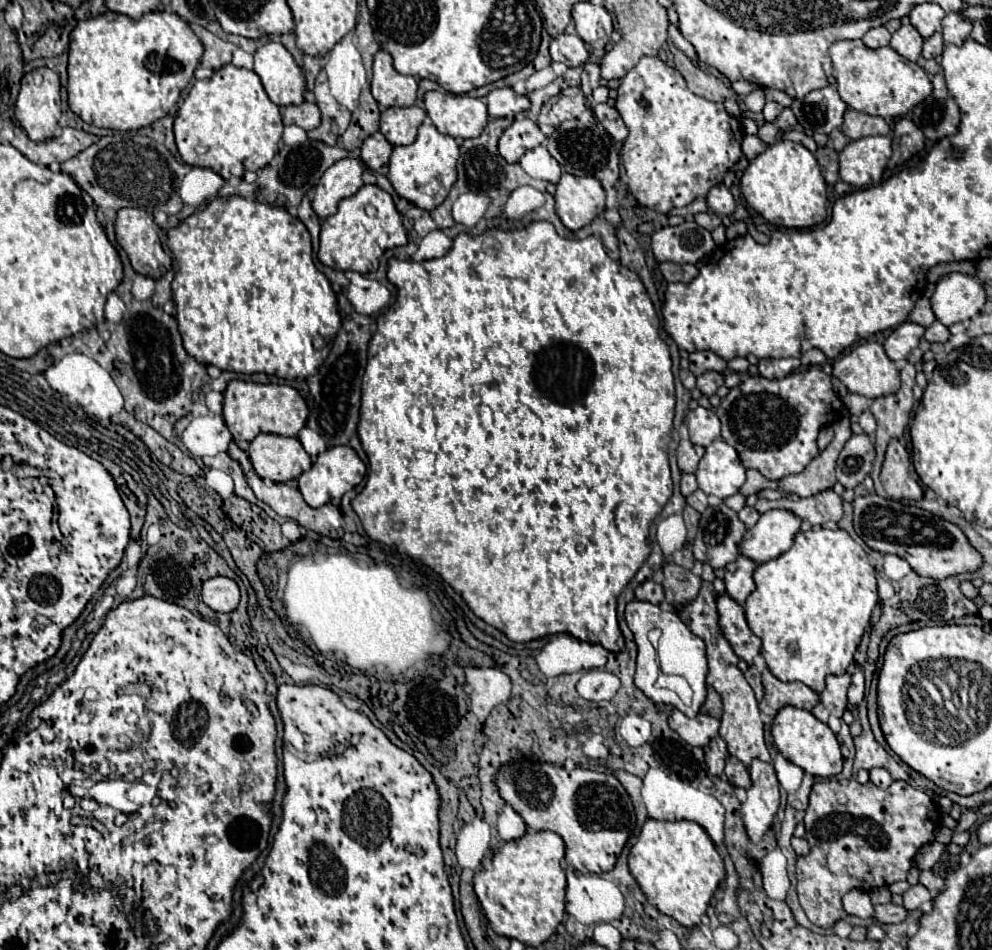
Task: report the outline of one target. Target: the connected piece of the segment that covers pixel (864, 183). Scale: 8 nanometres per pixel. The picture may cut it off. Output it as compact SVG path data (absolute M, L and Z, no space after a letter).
M862 137L858 141L850 141L844 151L840 151L840 177L842 181L854 187L872 187L882 181L884 167L892 155L892 139L890 137Z

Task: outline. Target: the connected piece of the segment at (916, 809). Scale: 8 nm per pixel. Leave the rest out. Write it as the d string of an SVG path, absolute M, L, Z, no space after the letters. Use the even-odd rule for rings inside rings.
M856 779L818 781L812 787L804 817L810 855L798 857L796 863L798 899L808 919L830 929L846 915L842 895L852 887L868 891L868 885L882 887L906 881L914 855L934 839L938 819L938 805L906 781L894 781L888 789L880 789L870 781L860 785ZM800 859L806 875L800 875Z

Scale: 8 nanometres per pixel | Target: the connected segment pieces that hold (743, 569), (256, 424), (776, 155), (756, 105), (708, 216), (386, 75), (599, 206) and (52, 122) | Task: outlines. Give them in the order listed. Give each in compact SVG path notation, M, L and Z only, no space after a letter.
M740 555L736 561L726 565L726 575L724 575L726 593L738 599L738 603L744 603L746 597L754 591L754 579L752 579L754 569L756 561L748 559L746 555Z
M234 379L224 391L224 423L236 441L252 441L260 433L274 433L284 437L296 437L306 425L308 405L302 395L290 385L254 383Z
M780 139L752 159L740 179L740 191L748 205L776 227L806 229L826 219L826 183L816 157L800 143Z
M756 89L756 91L752 91L750 95L746 95L744 103L746 103L746 107L748 107L750 111L762 111L762 107L764 107L764 103L766 103L762 89Z
M706 211L706 213L696 213L694 215L694 219L696 219L696 223L698 225L702 225L702 227L706 227L708 231L712 231L712 229L716 229L722 221L720 221L720 217L714 213L714 211Z
M378 51L374 55L374 77L372 95L382 107L410 107L416 101L418 83L414 77L402 75L392 67L392 57L388 51Z
M562 173L562 179L556 183L554 197L558 217L570 231L582 229L606 211L606 193L602 183L594 177L574 177L570 173Z
M38 67L22 77L22 87L16 99L14 115L32 141L46 141L54 137L60 119L60 79L52 69Z

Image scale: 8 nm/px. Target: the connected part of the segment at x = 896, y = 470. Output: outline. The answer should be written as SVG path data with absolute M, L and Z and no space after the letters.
M898 439L890 441L890 447L886 451L886 459L882 463L880 479L882 479L886 493L892 499L920 501L924 497L924 491L918 485L918 479L914 477L910 455L908 455L906 447L900 445Z

